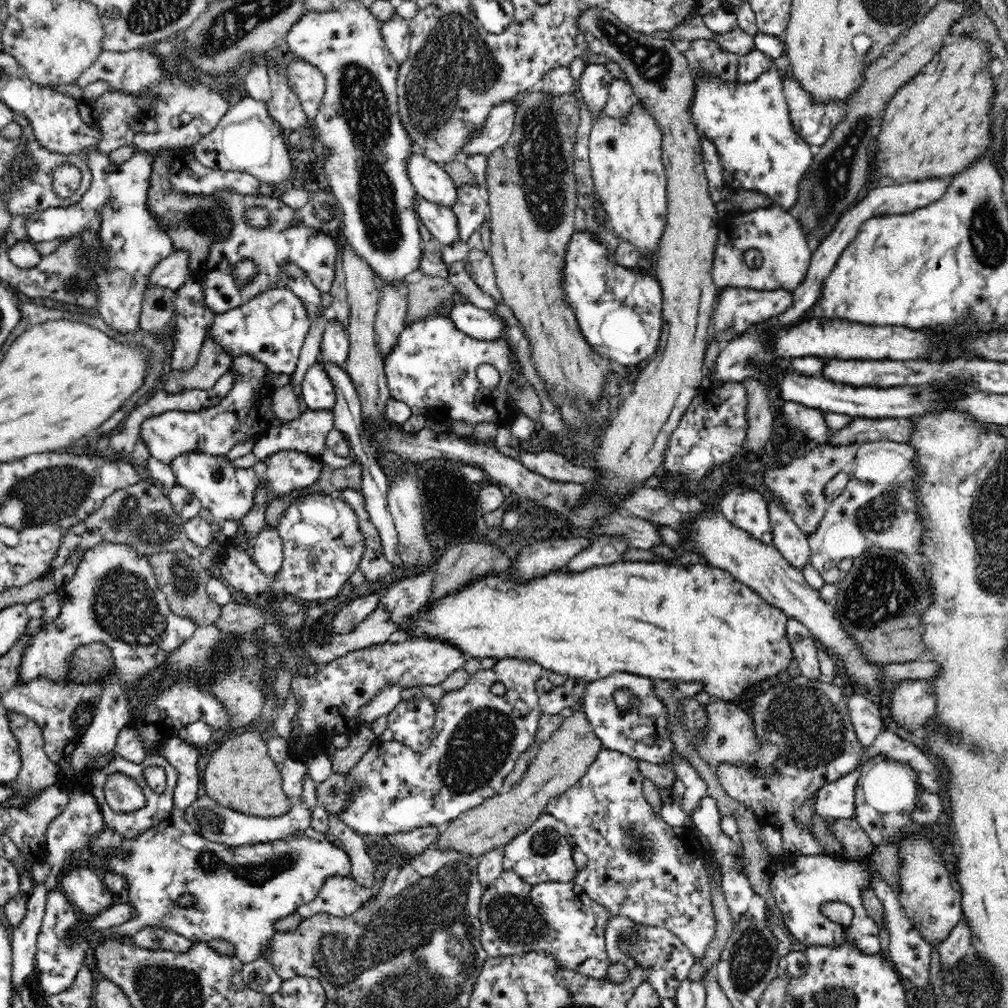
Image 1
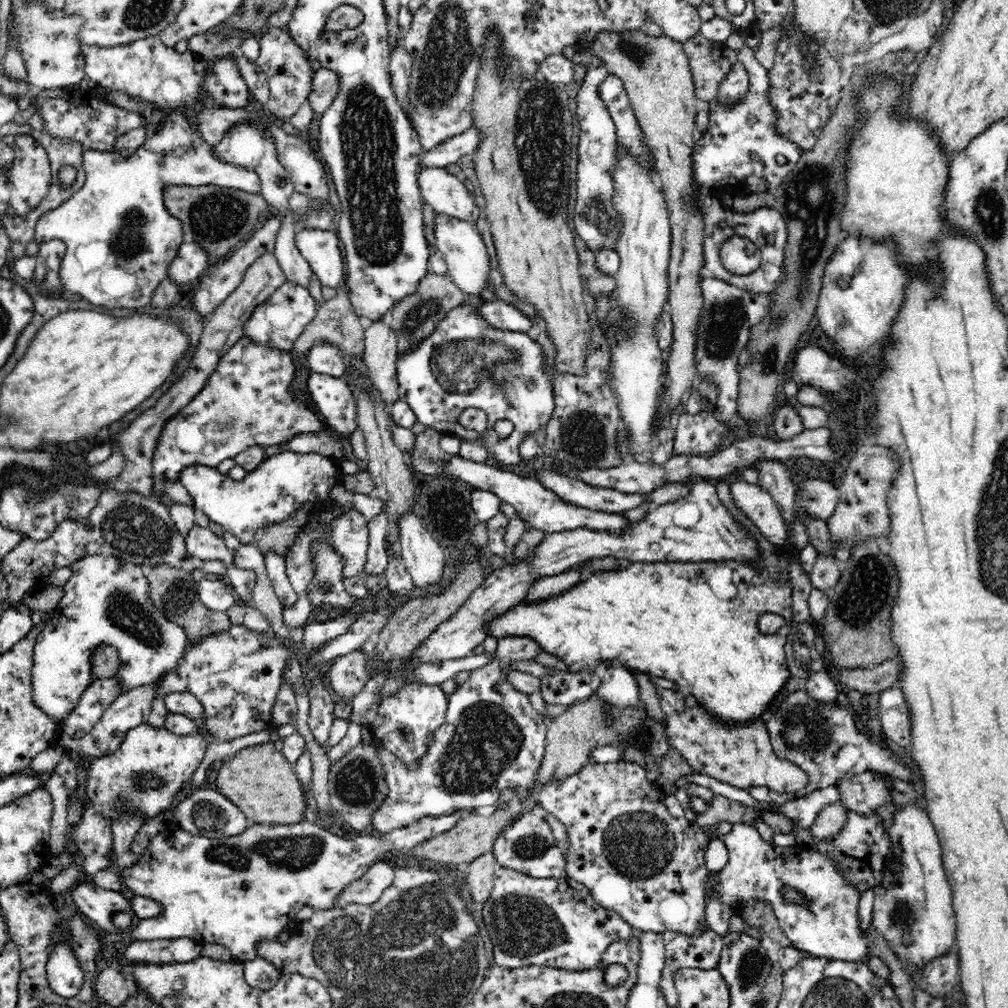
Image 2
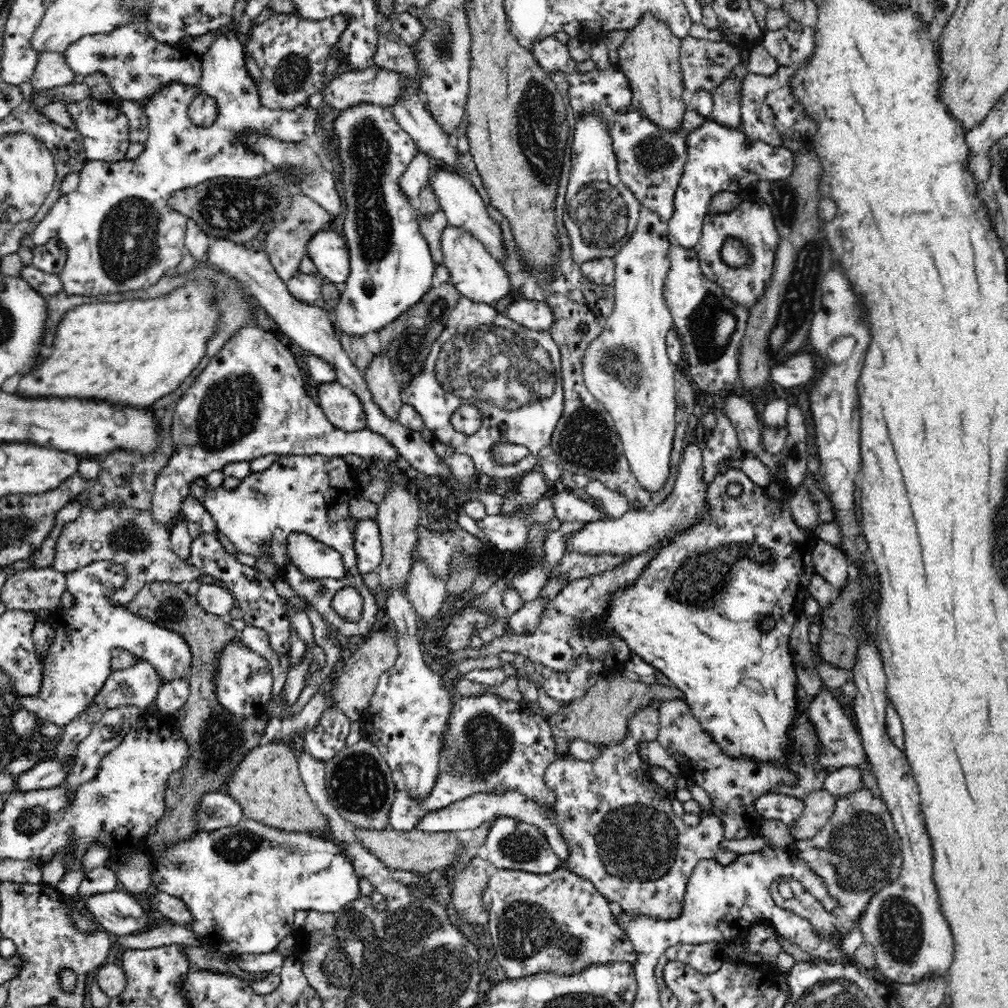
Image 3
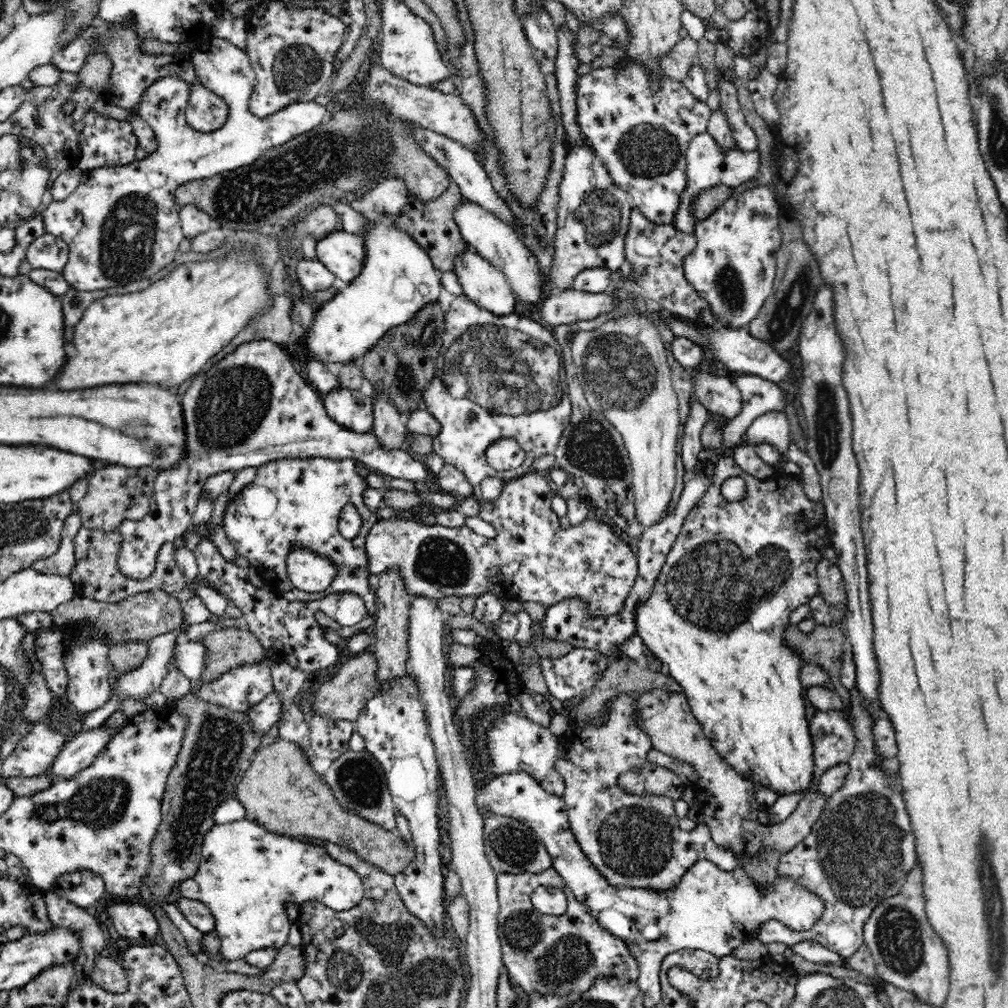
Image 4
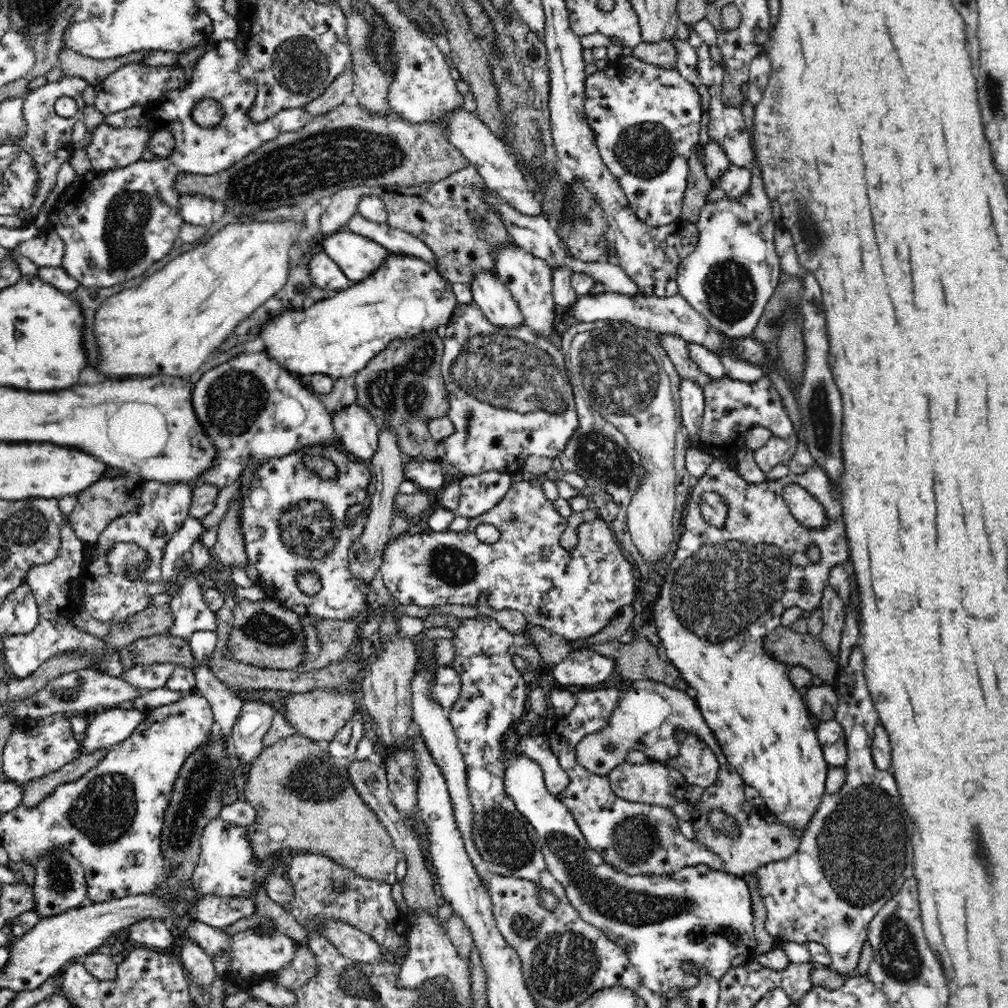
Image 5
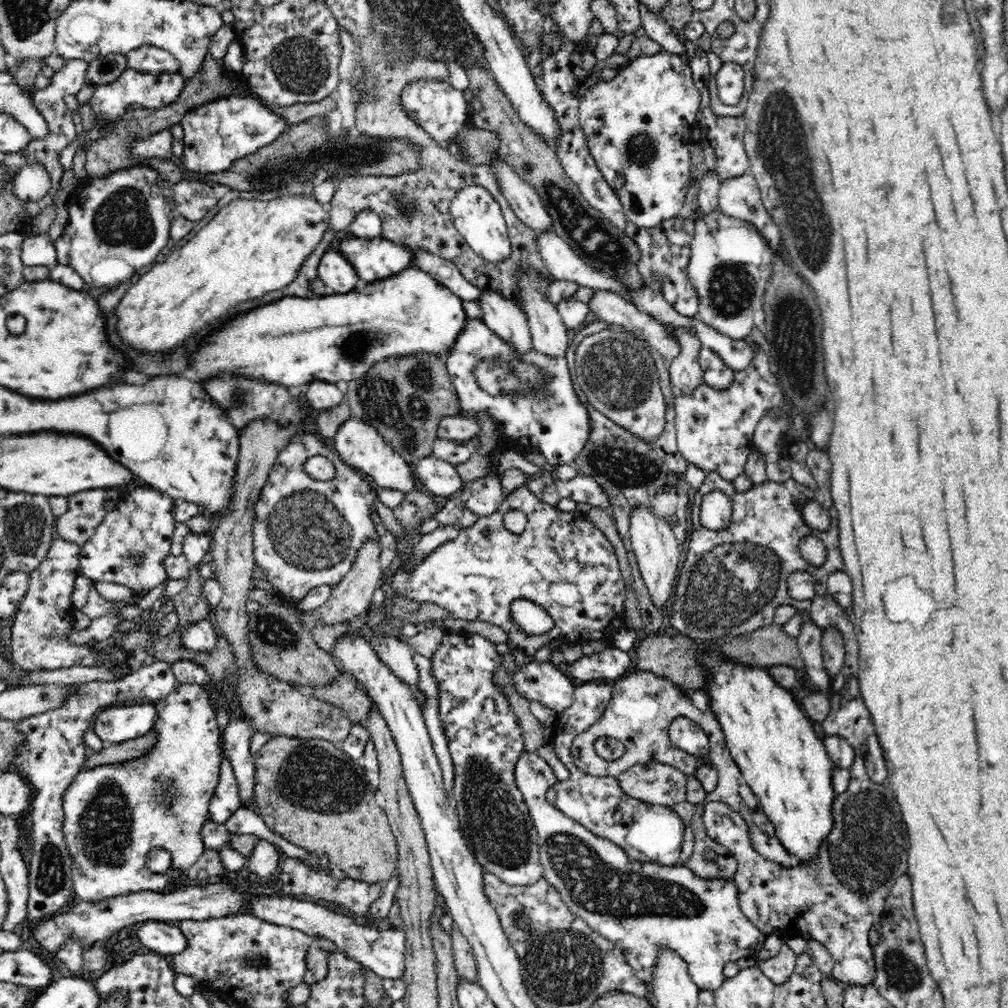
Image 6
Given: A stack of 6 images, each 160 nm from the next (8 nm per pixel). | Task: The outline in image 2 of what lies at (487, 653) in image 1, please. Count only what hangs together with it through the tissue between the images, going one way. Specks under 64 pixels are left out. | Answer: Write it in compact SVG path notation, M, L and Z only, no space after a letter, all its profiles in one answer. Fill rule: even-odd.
M716 482L717 494L719 500L727 507L728 512L732 519L743 528L744 533L748 533L752 537L752 541L755 543L755 557L751 561L738 561L738 559L723 559L723 560L704 560L704 562L674 562L674 561L654 561L649 563L635 562L624 569L615 569L611 571L597 572L590 576L586 580L579 580L578 584L570 587L570 590L562 592L560 596L554 596L554 598L548 598L548 600L540 600L540 602L534 602L534 604L525 604L520 602L516 604L513 610L506 612L504 616L498 616L496 620L492 620L490 628L488 628L487 634L494 636L496 639L504 638L504 636L529 636L532 640L535 640L541 650L545 650L548 654L555 654L572 672L595 672L602 671L603 667L608 667L602 662L618 662L620 666L626 666L630 671L638 671L640 673L646 673L647 675L658 676L658 678L667 678L675 682L681 689L686 688L692 696L698 698L698 702L702 706L706 706L706 712L715 720L719 722L721 726L725 728L740 728L740 726L748 726L752 722L759 720L758 716L764 716L770 708L770 702L776 698L776 694L780 692L787 680L791 676L789 666L787 665L787 658L785 657L785 644L788 640L788 634L790 634L792 620L793 620L793 589L792 580L788 575L788 559L786 559L785 553L781 550L780 545L773 544L766 538L765 534L762 534L758 526L754 525L753 520L749 518L748 513L739 508L733 498L732 486L721 482ZM766 612L772 612L779 614L786 619L786 624L775 632L774 634L764 634L758 629L758 618Z

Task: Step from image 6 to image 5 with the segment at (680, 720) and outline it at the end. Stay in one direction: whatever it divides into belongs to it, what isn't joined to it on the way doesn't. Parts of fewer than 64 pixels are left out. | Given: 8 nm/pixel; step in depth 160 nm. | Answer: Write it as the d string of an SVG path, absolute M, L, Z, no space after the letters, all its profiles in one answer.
M676 732L679 755L663 763L679 770L689 785L708 788L716 782L719 762L710 747L689 732Z

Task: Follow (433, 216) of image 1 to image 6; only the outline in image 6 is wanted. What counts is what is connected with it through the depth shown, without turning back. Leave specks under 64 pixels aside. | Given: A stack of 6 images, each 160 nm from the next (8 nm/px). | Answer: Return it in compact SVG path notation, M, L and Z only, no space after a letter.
M486 289L477 301L482 309L481 319L486 326L500 339L508 341L518 355L534 349L529 324L520 304L502 298L499 291Z

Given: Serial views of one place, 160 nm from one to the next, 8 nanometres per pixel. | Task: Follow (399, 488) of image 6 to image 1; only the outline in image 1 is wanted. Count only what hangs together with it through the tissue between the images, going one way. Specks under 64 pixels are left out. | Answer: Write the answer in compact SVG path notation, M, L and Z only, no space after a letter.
M321 362L313 364L301 383L300 394L307 409L316 411L332 411L337 402L337 393L329 373Z

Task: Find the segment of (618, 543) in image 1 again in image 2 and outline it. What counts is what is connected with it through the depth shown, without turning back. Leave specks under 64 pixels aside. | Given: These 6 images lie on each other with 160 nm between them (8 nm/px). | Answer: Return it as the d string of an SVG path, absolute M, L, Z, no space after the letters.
M578 566L554 576L542 576L528 588L528 595L522 602L534 604L534 602L540 602L540 600L560 596L564 590L570 590L570 587L578 584L580 578L580 567Z

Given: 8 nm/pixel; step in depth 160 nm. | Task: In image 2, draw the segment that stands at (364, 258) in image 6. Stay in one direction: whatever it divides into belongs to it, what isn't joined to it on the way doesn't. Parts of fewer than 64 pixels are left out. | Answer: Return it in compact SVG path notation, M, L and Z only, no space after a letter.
M318 228L297 230L295 243L322 285L338 288L344 283L345 258L334 232Z

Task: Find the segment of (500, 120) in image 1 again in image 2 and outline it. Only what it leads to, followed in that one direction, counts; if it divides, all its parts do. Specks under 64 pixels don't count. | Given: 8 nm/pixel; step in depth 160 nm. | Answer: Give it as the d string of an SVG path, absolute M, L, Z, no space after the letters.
M471 127L462 134L446 139L442 144L428 150L423 158L423 163L419 167L445 167L447 164L456 163L462 155L472 154L474 156L480 137L479 132L474 127Z

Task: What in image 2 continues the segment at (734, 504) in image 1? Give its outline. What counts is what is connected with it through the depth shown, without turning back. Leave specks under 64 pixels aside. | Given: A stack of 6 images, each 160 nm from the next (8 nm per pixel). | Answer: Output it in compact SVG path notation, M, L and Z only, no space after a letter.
M739 481L732 485L733 498L739 508L748 513L754 525L769 541L781 545L790 536L778 505L759 485Z

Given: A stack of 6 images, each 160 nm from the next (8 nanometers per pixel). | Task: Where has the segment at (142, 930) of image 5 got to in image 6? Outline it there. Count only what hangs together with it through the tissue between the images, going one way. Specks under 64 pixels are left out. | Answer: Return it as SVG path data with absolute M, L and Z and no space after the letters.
M144 921L137 935L142 945L154 954L169 957L188 948L188 939L181 933L177 923Z

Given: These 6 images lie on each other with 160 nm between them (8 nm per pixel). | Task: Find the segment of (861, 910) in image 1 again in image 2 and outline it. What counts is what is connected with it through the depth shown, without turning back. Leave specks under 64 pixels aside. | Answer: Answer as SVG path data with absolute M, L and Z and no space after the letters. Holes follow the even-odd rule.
M733 824L732 830L722 838L728 851L728 862L718 874L708 874L705 881L705 903L712 893L718 893L722 903L726 903L730 913L740 916L743 908L750 902L766 902L774 911L784 935L792 941L796 949L802 950L807 956L840 960L844 962L865 962L870 957L866 932L860 929L858 906L861 895L854 887L843 880L830 858L817 854L813 849L799 849L798 845L776 846L768 844L761 834L748 824ZM790 886L805 896L810 903L790 903L784 899L782 888Z

